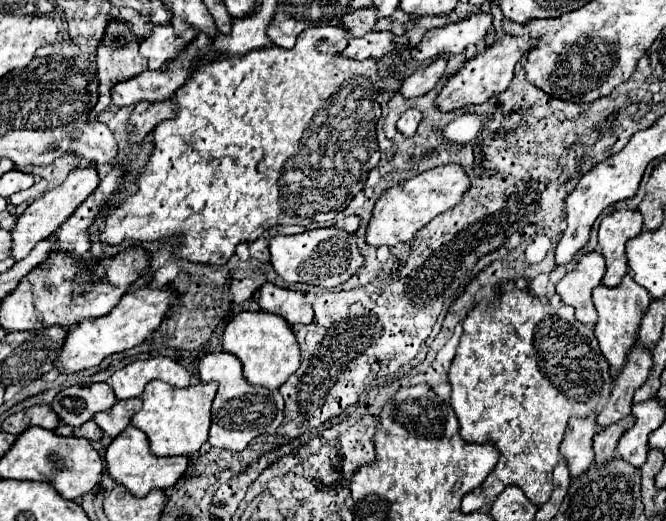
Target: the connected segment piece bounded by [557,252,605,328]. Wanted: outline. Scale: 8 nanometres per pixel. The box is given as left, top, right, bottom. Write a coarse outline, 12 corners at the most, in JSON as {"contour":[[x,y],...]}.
{"contour":[[583,256],[557,284],[575,320],[591,328],[597,310],[591,292],[601,284],[605,260]]}

